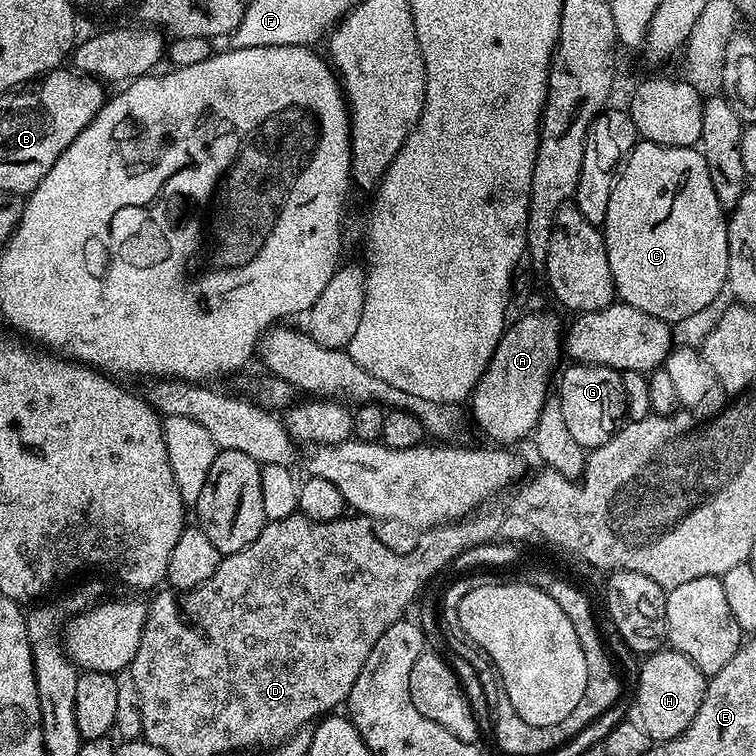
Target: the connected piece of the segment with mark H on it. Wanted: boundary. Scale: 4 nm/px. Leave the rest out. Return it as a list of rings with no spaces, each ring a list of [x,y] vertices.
[[[675,650],[653,652],[645,660],[648,661],[641,666],[640,677],[636,680],[638,723],[652,742],[674,740],[694,722],[694,714],[698,714],[698,706],[704,701],[708,680],[690,658]]]

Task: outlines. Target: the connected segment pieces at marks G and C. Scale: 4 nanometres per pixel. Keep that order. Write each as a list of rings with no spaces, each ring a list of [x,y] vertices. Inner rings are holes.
[[[575,362],[569,363],[569,368],[565,370],[564,373],[561,371],[558,376],[558,388],[560,384],[560,389],[558,389],[558,395],[561,398],[562,412],[565,414],[565,420],[567,429],[571,431],[571,436],[578,442],[578,444],[585,450],[591,450],[602,446],[606,442],[610,442],[610,438],[616,431],[618,431],[621,426],[625,423],[626,413],[628,407],[626,406],[626,390],[624,389],[624,378],[621,373],[617,372],[614,368],[607,368],[606,366],[598,366],[597,364],[578,364]]]
[[[641,139],[632,147],[632,153],[624,161],[616,178],[616,184],[610,194],[610,207],[606,209],[606,218],[602,225],[606,258],[610,258],[610,274],[614,278],[616,295],[621,301],[646,314],[654,314],[654,318],[667,320],[669,324],[679,325],[679,320],[688,320],[699,312],[704,312],[725,291],[728,283],[728,217],[726,209],[718,202],[718,194],[714,192],[714,182],[710,180],[710,170],[706,166],[706,158],[699,147],[675,148],[662,146],[649,140]]]

